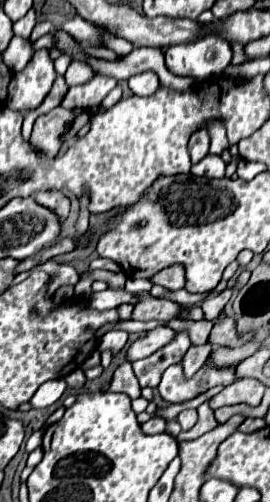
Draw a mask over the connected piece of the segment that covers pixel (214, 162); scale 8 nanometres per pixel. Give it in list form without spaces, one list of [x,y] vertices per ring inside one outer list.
[[[206,155],[200,163],[192,165],[192,173],[198,177],[224,177],[224,167],[226,163],[222,161],[220,155]]]

